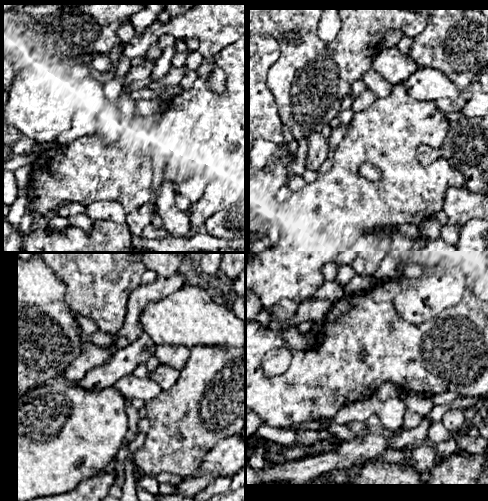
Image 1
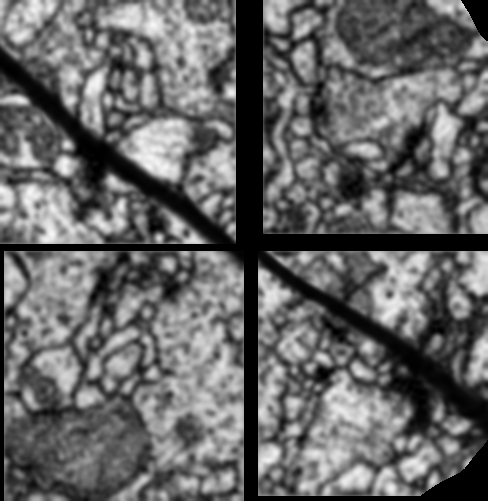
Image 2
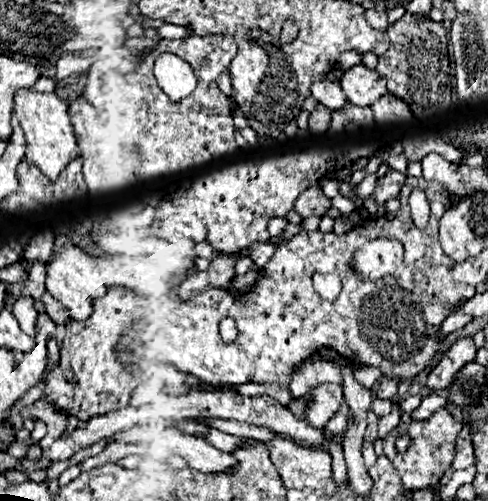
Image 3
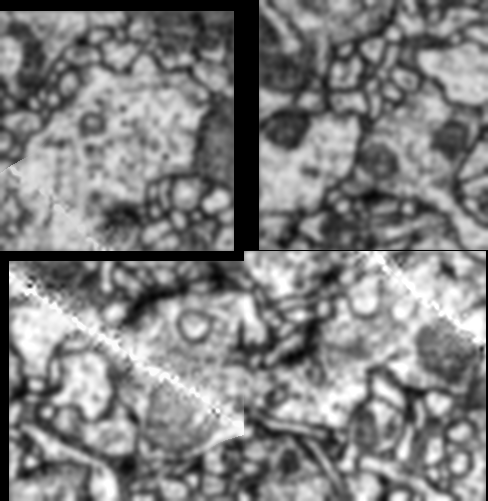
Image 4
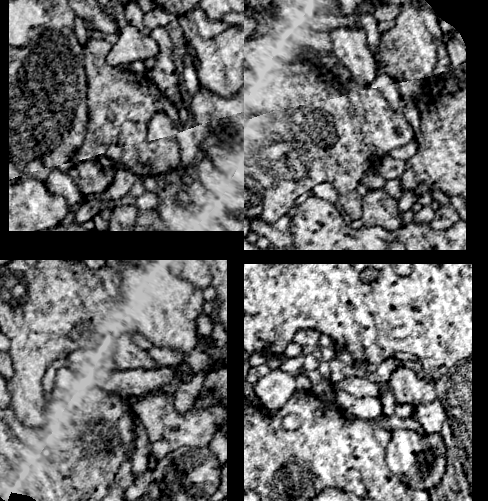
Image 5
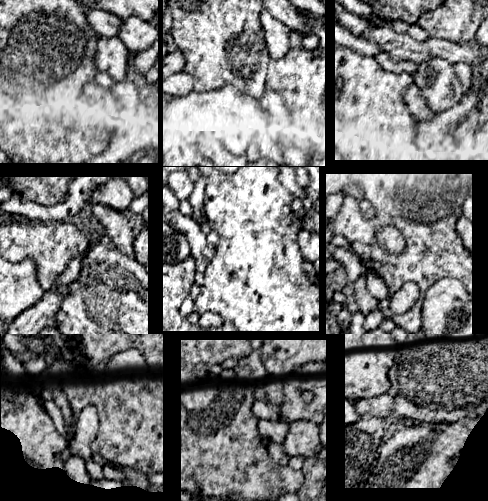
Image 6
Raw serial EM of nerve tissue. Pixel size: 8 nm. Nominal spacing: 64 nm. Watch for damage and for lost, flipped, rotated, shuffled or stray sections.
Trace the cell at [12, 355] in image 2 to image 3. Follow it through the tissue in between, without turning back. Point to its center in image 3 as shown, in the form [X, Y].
[397, 326]

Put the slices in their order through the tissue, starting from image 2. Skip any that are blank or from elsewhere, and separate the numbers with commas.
2, 5, 4, 6, 3, 1

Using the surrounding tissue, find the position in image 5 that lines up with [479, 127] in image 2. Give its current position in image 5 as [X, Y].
[135, 17]

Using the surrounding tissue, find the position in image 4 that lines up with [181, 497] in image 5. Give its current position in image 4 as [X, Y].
[389, 444]

